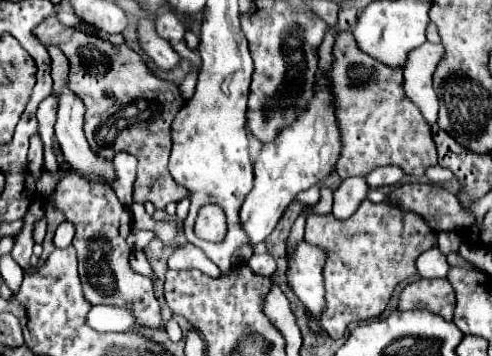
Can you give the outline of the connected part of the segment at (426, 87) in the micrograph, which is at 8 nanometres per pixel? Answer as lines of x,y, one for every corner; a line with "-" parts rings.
424,42
408,54
408,64
404,68
404,90
430,124
438,118
438,96
432,88
432,76
442,58
442,44

